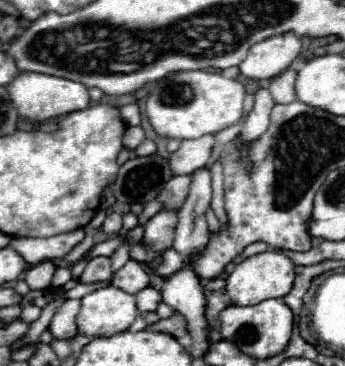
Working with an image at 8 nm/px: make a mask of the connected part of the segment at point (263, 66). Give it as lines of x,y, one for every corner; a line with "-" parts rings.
296,33
268,37
248,51
248,57
240,63
240,73
250,79
272,79
286,71
298,57
302,41

